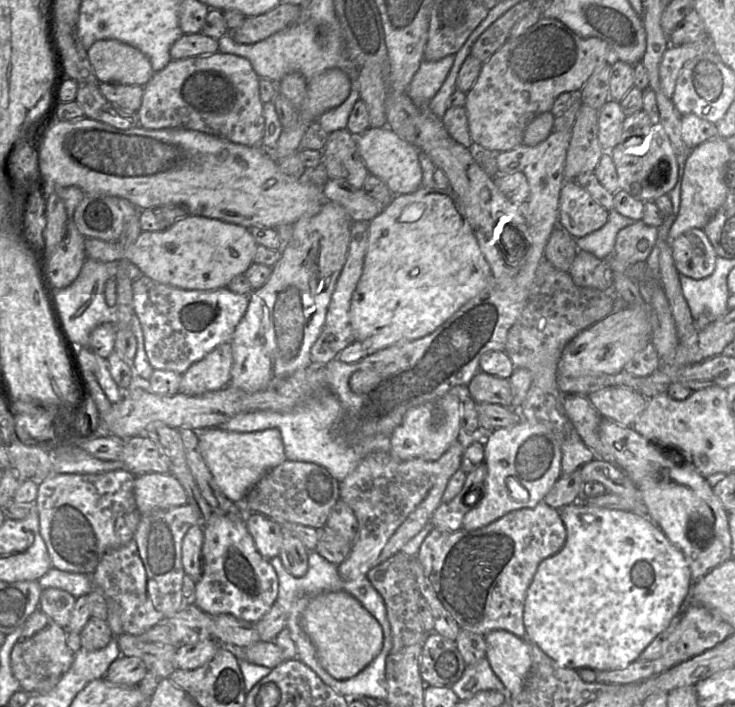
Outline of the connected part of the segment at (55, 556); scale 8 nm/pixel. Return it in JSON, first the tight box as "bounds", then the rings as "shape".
{"bounds":[35,469,141,575],"shape":[[[119,469],[99,474],[52,473],[39,483],[35,505],[39,531],[52,567],[91,575],[103,555],[128,543],[141,514],[134,496],[136,475]]]}

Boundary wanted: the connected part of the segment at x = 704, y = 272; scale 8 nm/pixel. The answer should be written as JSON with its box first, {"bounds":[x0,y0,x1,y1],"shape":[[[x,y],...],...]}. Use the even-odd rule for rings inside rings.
{"bounds":[671,229,718,280],"shape":[[[703,229],[686,230],[673,240],[671,250],[680,275],[702,280],[714,272],[718,256]]]}

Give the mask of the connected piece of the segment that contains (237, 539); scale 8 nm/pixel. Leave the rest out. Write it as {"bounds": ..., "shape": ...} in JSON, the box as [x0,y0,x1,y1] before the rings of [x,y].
{"bounds":[192,513,278,623],"shape":[[[212,513],[202,524],[204,542],[202,546],[203,571],[201,579],[195,584],[192,602],[210,616],[228,613],[241,620],[256,623],[271,608],[278,594],[278,577],[275,570],[257,550],[254,540],[241,517],[230,517]]]}

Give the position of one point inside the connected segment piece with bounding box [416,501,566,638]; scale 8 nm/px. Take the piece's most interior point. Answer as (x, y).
(481, 577)

